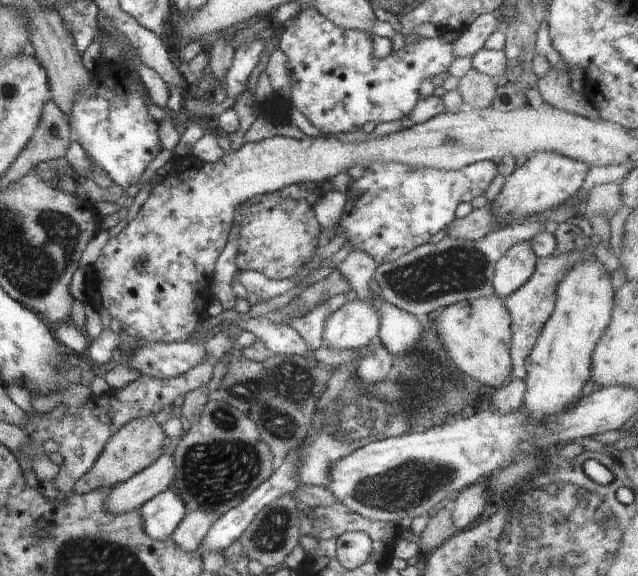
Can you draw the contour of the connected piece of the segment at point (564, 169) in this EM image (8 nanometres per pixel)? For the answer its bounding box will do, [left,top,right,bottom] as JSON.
[490,151,588,227]

